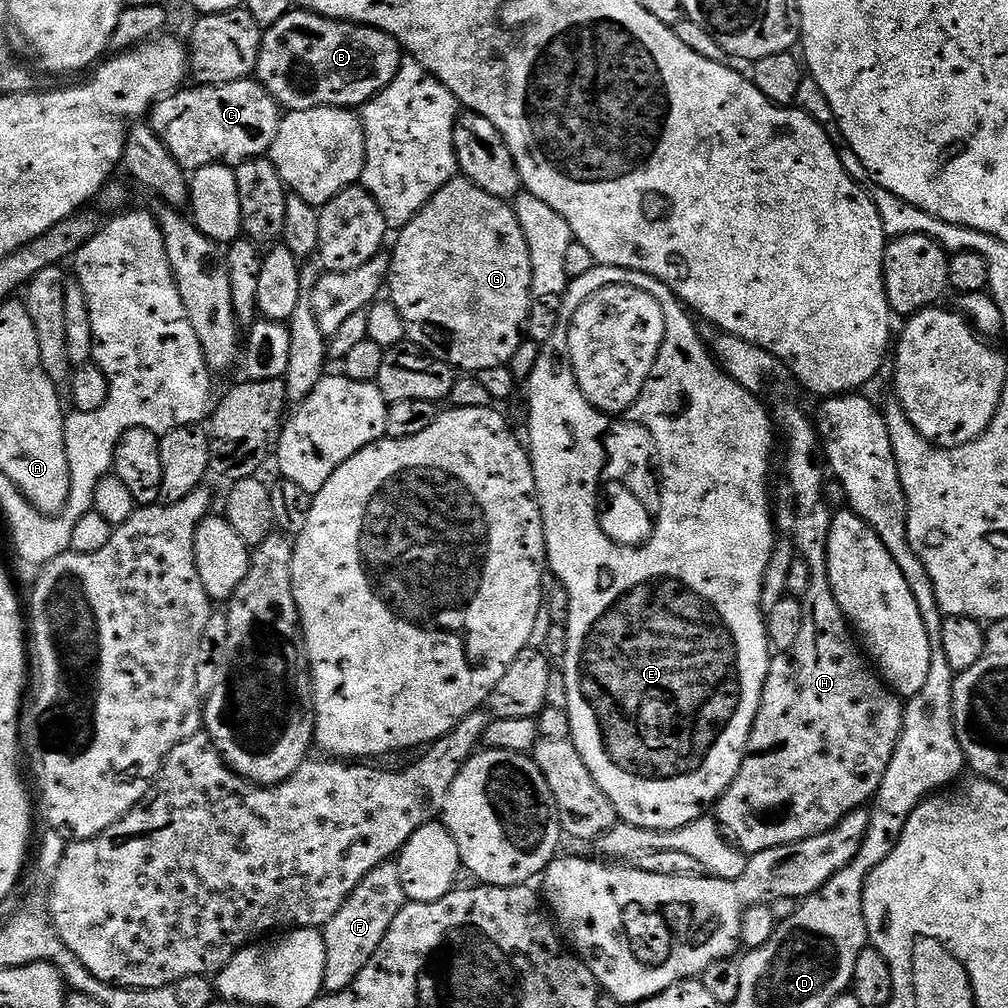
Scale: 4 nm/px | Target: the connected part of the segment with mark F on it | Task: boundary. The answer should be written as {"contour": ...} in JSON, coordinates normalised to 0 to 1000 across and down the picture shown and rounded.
{"contour":[[[392,855],[377,857],[343,891],[343,895],[331,911],[322,917],[319,924],[323,938],[323,962],[321,963],[320,983],[338,984],[343,982],[359,966],[363,954],[379,938],[379,931],[383,931],[383,923],[387,923],[387,915],[395,911],[403,894],[399,883],[399,871],[395,871],[395,859]]]}

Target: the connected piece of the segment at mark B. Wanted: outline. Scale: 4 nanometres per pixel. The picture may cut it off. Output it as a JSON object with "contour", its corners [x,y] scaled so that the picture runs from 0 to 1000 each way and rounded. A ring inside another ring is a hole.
{"contour":[[[291,10],[276,18],[272,26],[261,29],[252,75],[286,111],[313,107],[353,109],[391,81],[398,63],[397,43],[379,30]]]}

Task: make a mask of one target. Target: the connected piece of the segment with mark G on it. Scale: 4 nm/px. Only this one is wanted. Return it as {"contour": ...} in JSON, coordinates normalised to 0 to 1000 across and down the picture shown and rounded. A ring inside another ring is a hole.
{"contour":[[[453,177],[442,181],[431,196],[418,210],[410,216],[402,226],[396,227],[393,243],[387,246],[387,257],[385,259],[385,276],[383,279],[383,290],[390,304],[399,312],[399,319],[404,336],[414,341],[416,345],[423,346],[431,355],[447,361],[449,366],[460,371],[480,371],[487,365],[496,365],[507,362],[510,355],[510,347],[514,347],[516,338],[521,336],[524,324],[524,314],[528,309],[528,261],[526,260],[526,248],[522,236],[518,232],[518,224],[512,215],[511,205],[505,199],[490,196],[490,192],[482,192],[470,181]]]}

